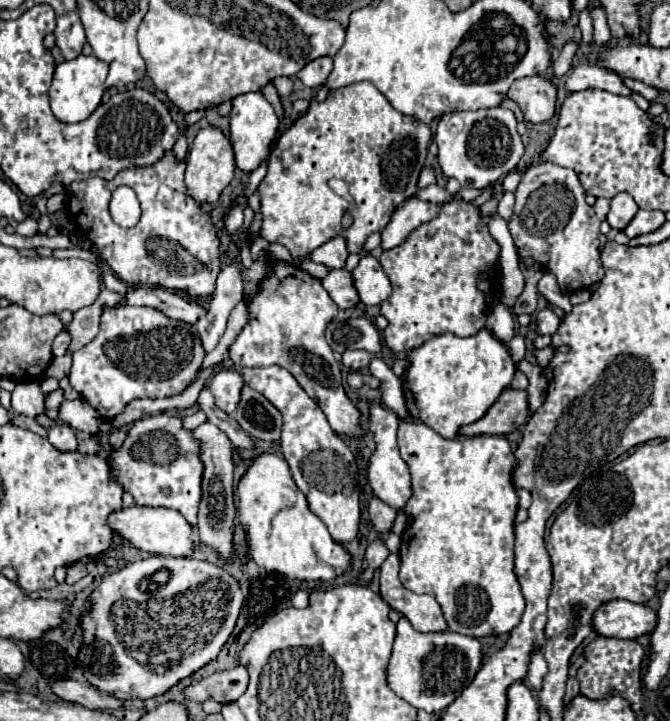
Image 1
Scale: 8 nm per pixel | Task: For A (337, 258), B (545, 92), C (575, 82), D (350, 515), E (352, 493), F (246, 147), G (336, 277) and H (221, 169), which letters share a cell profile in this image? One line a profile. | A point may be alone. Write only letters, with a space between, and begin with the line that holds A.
A
B
C
D E
F
G
H

